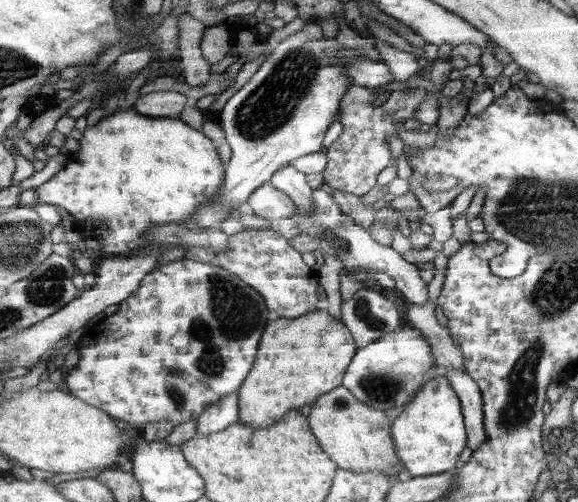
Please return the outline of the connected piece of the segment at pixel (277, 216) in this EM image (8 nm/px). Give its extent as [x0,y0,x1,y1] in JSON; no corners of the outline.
[247,182,297,222]

